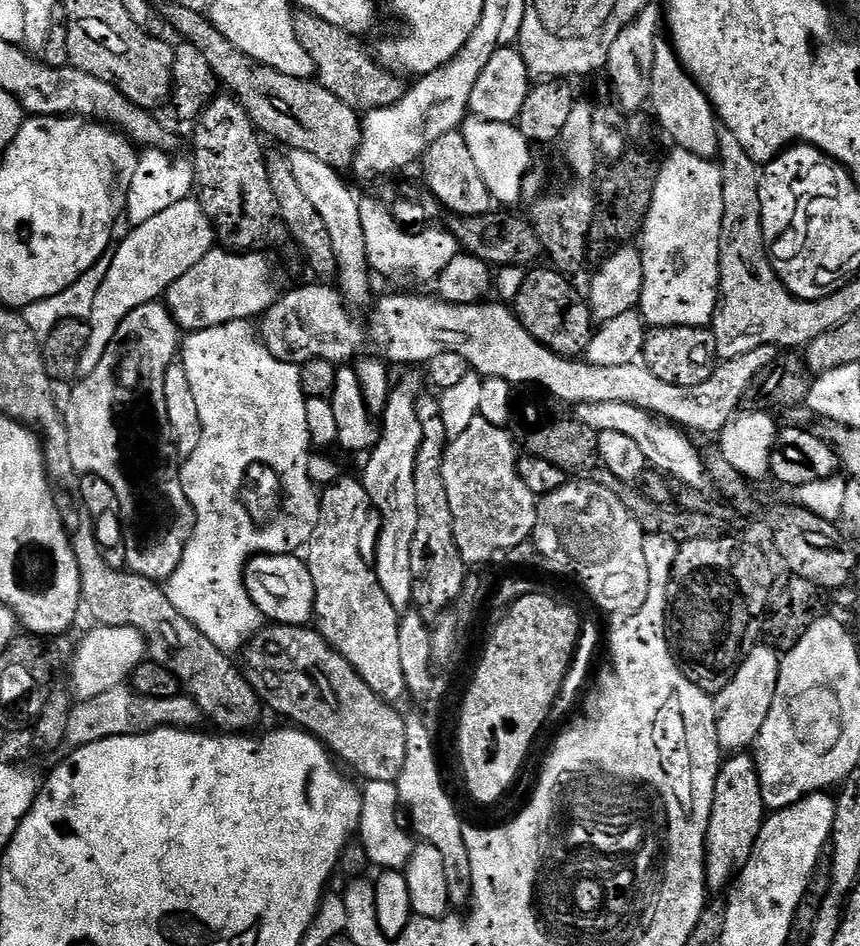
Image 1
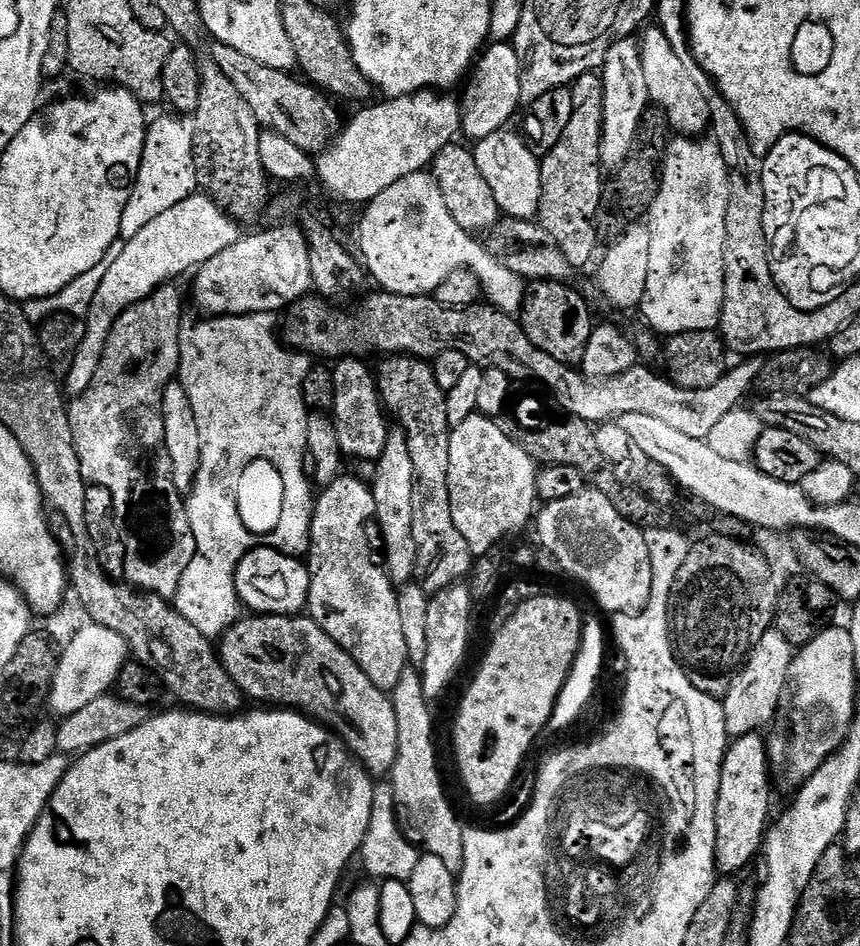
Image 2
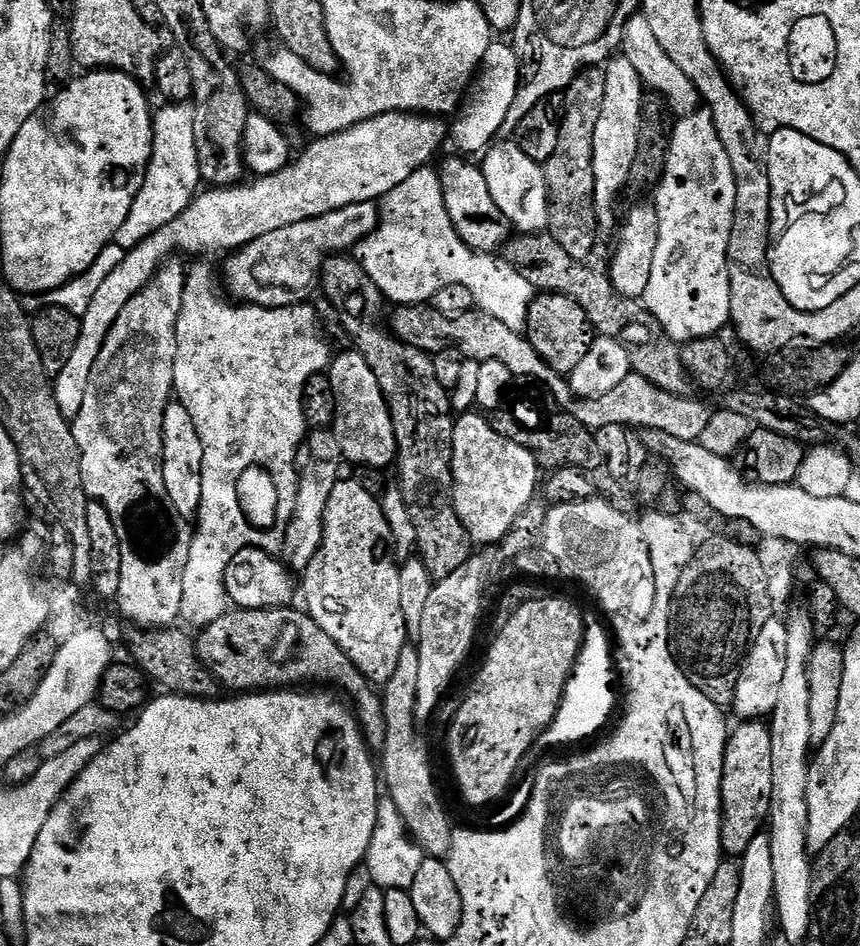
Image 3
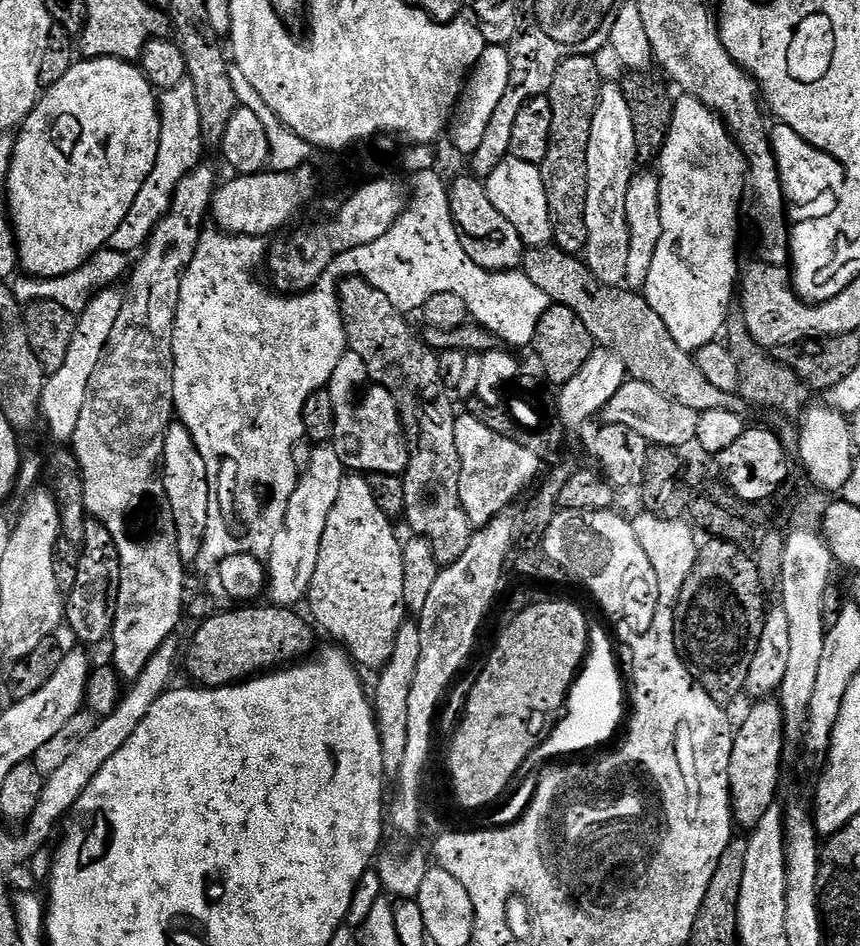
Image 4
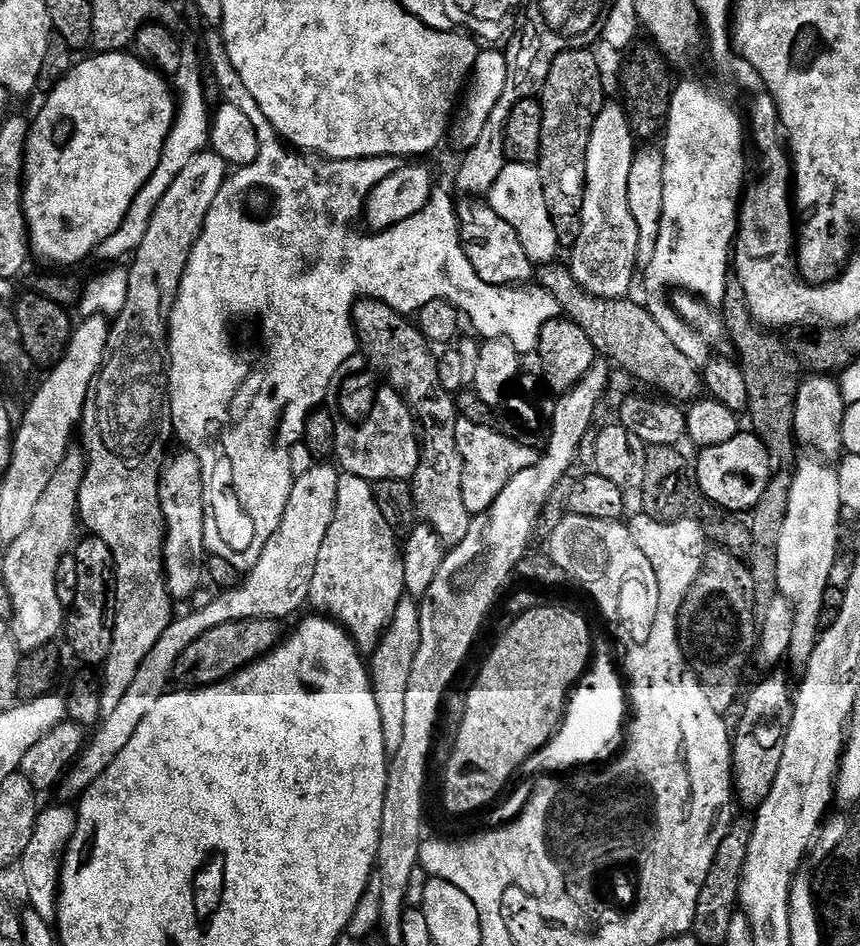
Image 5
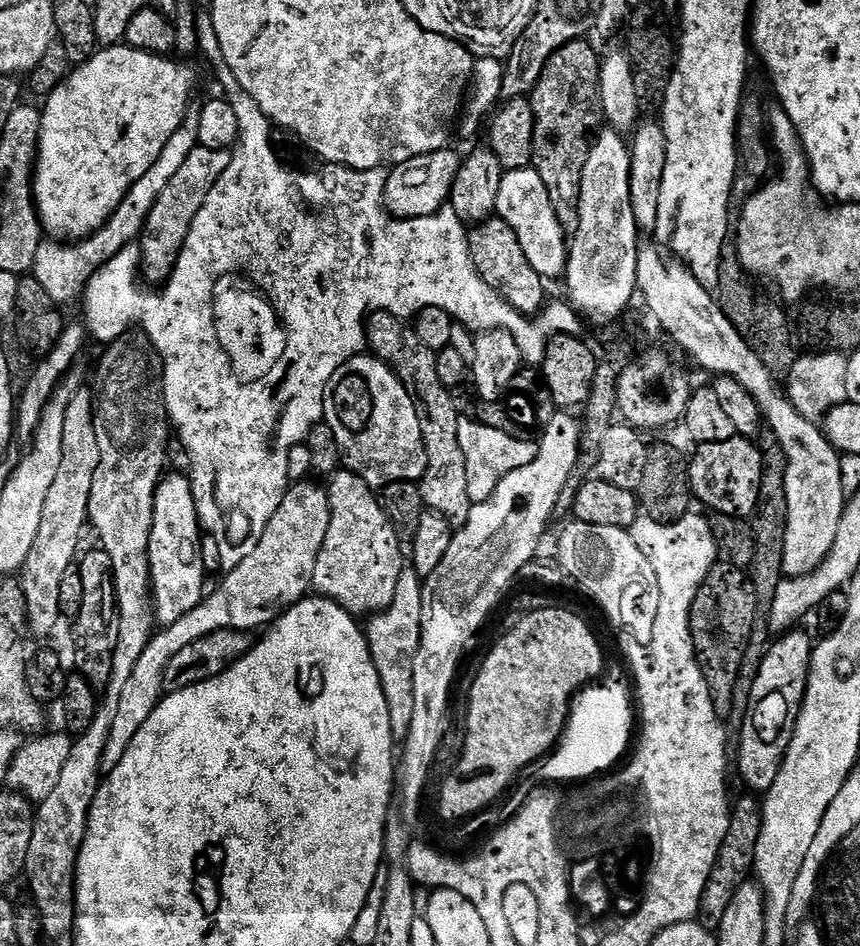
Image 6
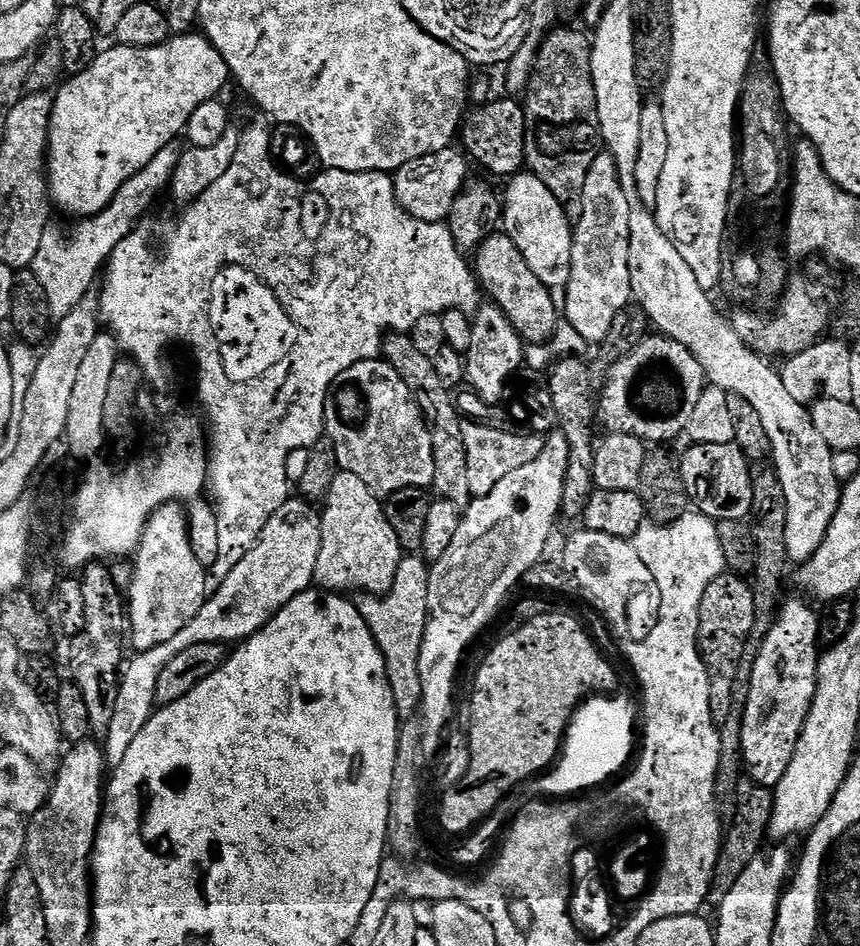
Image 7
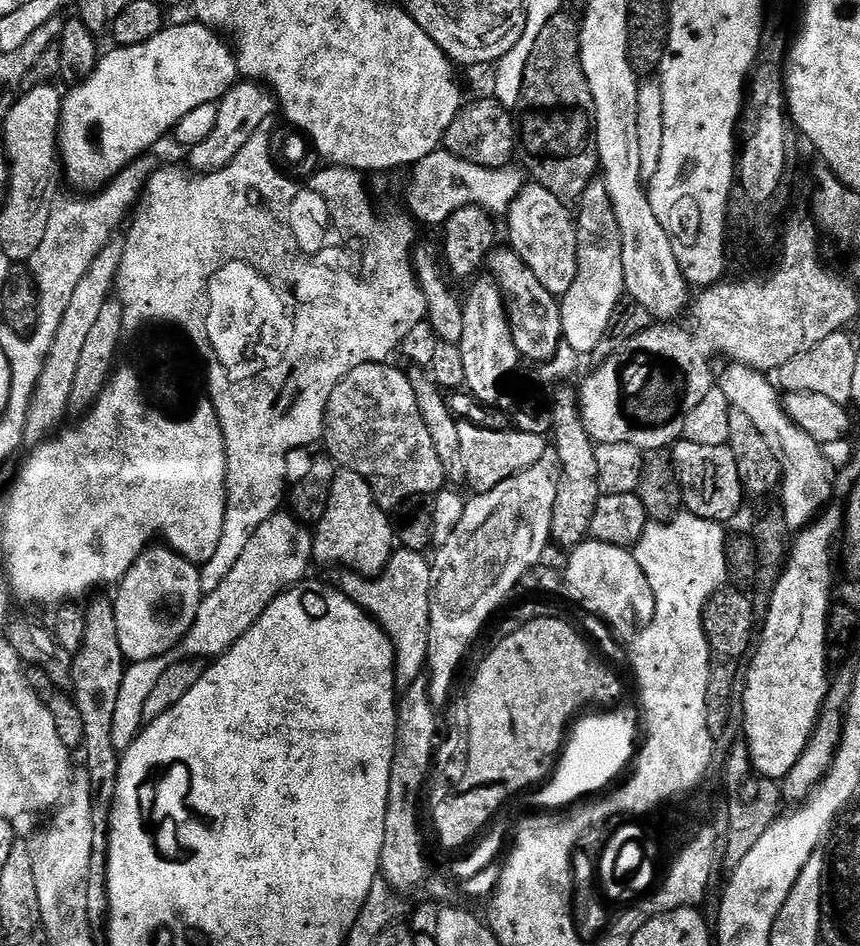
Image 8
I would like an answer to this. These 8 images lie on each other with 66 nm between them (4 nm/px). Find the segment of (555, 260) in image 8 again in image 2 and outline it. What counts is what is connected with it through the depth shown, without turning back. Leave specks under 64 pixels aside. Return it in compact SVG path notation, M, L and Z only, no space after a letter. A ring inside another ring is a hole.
M501 130L475 141L474 155L501 213L519 220L536 220L540 211L540 160L530 151L523 135L513 132Z

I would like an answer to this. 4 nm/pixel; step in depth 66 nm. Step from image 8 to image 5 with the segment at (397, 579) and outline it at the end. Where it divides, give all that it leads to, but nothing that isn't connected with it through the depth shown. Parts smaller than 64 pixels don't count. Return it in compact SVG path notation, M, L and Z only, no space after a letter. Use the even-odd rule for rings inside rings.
M412 598L401 600L398 610L394 610L394 618L385 630L384 637L370 654L374 700L378 702L378 714L382 717L382 738L390 754L396 752L398 746L402 746L402 738L406 735L406 690L410 686L410 670L414 670L414 658L418 654L422 638L419 618L419 603Z

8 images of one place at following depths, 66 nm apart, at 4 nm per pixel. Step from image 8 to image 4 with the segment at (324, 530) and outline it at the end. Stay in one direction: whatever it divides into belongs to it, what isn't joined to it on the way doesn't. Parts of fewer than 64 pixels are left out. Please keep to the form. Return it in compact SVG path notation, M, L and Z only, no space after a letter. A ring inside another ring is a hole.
M360 474L345 475L342 490L338 490L338 502L334 502L334 510L330 510L330 519L326 522L326 534L322 534L322 550L318 554L318 567L315 568L314 578L308 587L306 605L308 604L309 610L312 611L311 619L314 621L315 627L319 631L321 628L322 631L329 632L336 639L333 641L343 648L361 669L379 670L386 666L386 662L390 662L390 654L394 654L394 638L398 636L401 626L406 623L406 609L402 594L402 550L404 546L401 537L396 537L392 524L393 521L386 514L382 514L382 510L378 510L378 502L374 502L374 494L370 494L367 479Z

